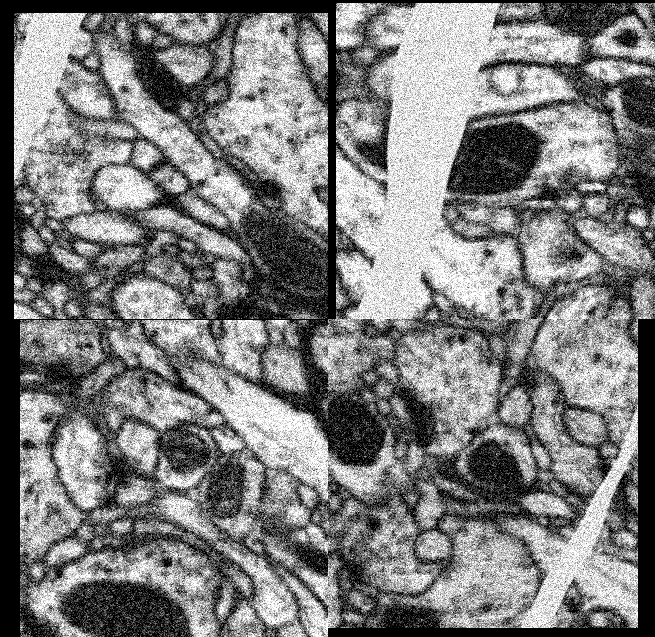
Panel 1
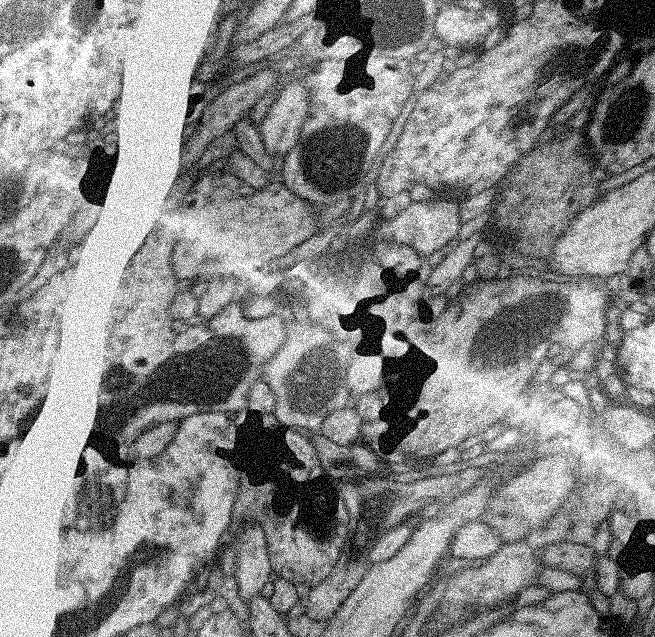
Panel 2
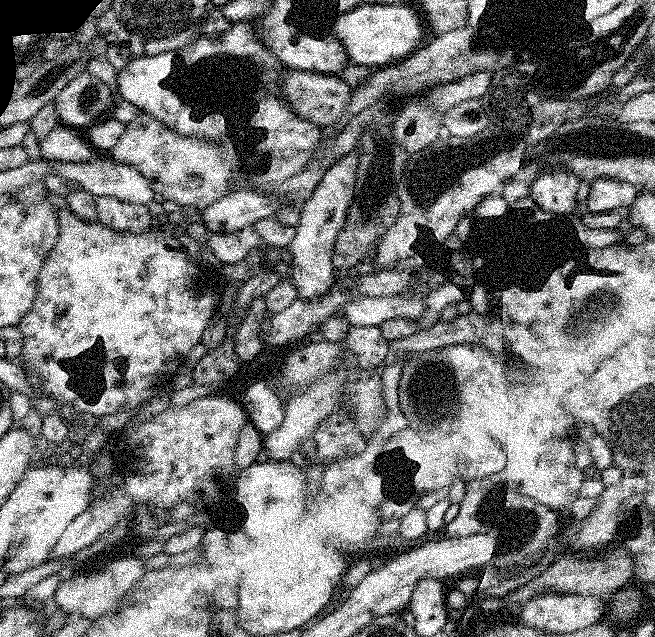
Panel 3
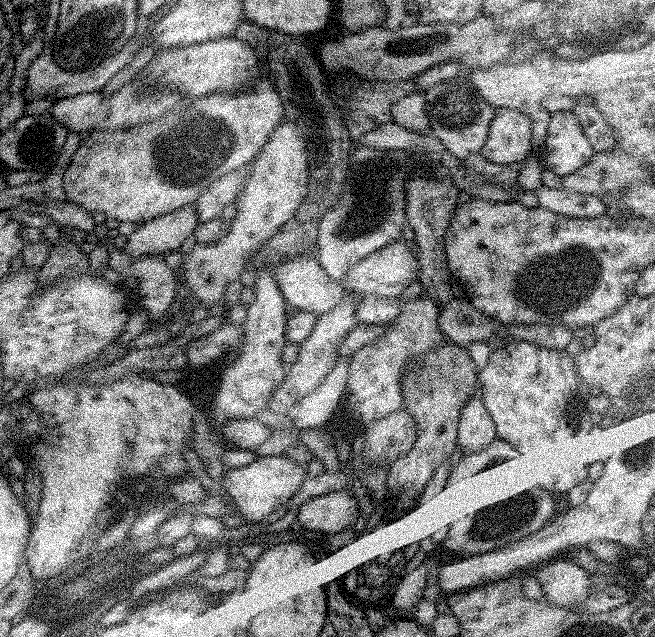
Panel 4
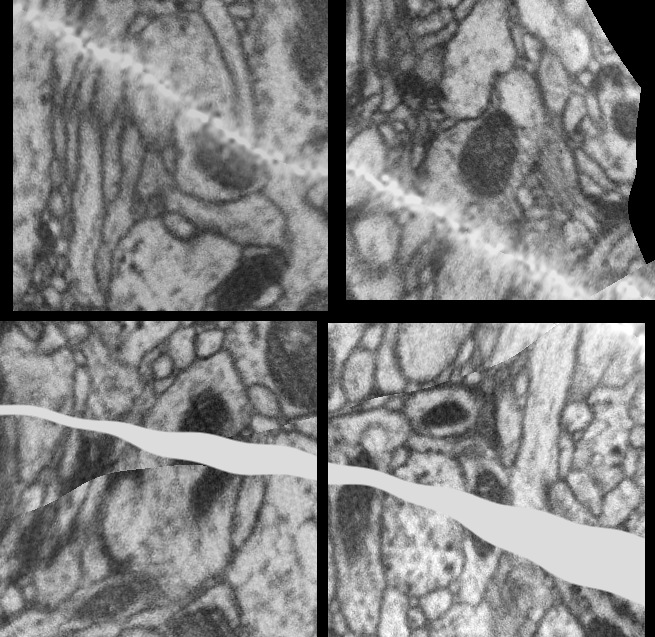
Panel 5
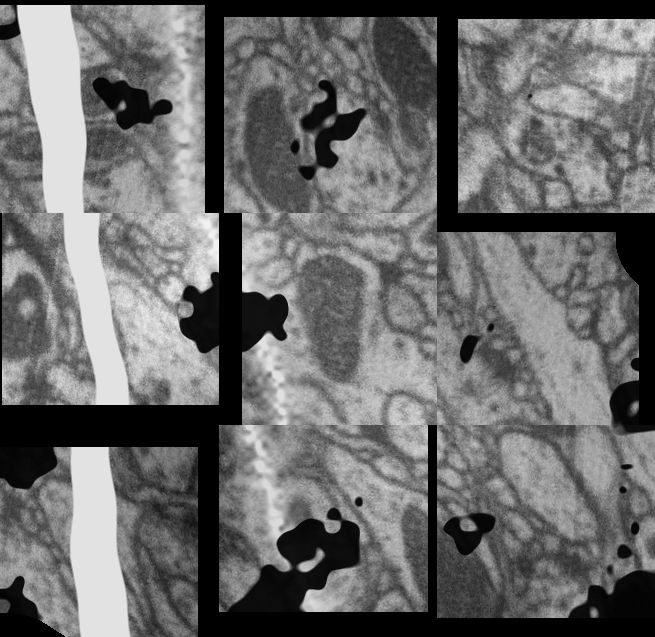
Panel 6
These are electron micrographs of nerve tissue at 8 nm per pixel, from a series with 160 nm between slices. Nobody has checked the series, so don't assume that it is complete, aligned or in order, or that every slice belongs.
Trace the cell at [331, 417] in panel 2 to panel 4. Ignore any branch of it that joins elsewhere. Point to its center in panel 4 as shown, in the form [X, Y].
[384, 443]

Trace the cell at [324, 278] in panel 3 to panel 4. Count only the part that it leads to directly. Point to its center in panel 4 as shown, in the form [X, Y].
[251, 381]

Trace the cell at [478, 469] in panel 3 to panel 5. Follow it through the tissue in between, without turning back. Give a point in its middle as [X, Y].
[357, 450]

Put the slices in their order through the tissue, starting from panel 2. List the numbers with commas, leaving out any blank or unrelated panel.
2, 5, 6, 1, 4, 3

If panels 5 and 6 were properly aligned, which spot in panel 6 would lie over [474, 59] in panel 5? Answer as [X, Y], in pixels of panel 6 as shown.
[576, 513]

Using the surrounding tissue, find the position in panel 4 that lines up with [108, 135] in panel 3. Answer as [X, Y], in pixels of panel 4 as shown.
[57, 172]

